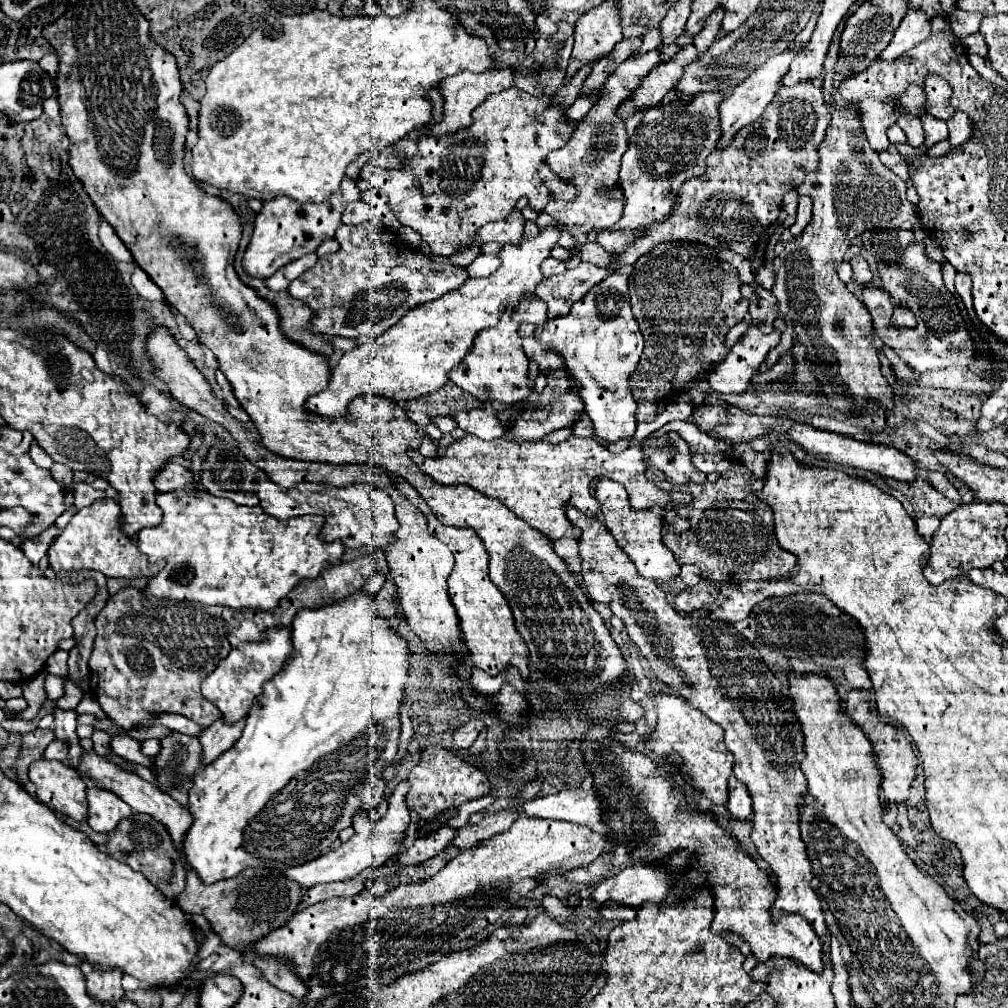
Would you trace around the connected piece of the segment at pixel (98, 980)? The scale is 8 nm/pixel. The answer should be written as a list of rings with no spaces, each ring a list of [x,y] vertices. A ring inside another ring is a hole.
[[[93,970],[85,976],[87,990],[101,1002],[117,1002],[123,998],[121,976],[121,970]]]

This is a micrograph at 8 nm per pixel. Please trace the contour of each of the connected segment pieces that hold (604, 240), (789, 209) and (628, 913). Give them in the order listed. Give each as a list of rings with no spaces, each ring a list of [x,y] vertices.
[[[599,230],[597,242],[607,252],[621,252],[625,248],[625,244],[635,242],[643,234],[645,234],[645,230],[611,230],[611,232],[609,230]]]
[[[791,190],[785,194],[785,198],[783,198],[783,210],[789,216],[795,216],[795,212],[797,212],[797,200],[799,200],[799,196],[797,196],[795,190]]]
[[[605,902],[605,906],[601,906],[601,914],[607,920],[625,922],[625,920],[633,920],[637,916],[637,910],[633,910],[631,906],[617,906],[613,902]]]

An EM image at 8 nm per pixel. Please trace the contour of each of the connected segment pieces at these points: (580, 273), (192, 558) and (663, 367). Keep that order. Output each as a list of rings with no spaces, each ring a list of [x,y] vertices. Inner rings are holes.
[[[581,262],[573,270],[565,270],[561,274],[545,278],[537,286],[537,296],[547,304],[547,316],[563,316],[569,312],[571,304],[583,298],[597,282],[605,278],[605,270],[595,264]]]
[[[173,490],[159,492],[157,506],[163,510],[161,524],[145,528],[137,534],[137,546],[151,562],[165,560],[165,568],[149,580],[141,590],[145,596],[169,598],[175,602],[203,602],[221,604],[233,610],[273,610],[281,598],[303,578],[315,578],[327,566],[341,560],[343,542],[323,542],[321,530],[325,518],[321,516],[297,516],[281,522],[267,516],[259,506],[239,506],[229,498],[217,498],[203,490]]]
[[[661,242],[633,264],[629,294],[633,314],[645,336],[643,356],[629,378],[629,388],[637,400],[637,422],[655,418],[657,398],[677,394],[685,382],[725,360],[725,334],[745,318],[749,306],[739,286],[737,270],[729,262],[689,242]]]

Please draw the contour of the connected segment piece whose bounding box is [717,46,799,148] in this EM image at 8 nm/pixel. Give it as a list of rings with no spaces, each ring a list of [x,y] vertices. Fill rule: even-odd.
[[[789,46],[785,52],[781,52],[781,54],[777,54],[777,56],[771,56],[763,66],[759,66],[757,70],[753,70],[753,74],[749,74],[749,78],[745,78],[743,82],[739,82],[739,84],[725,96],[725,100],[721,102],[721,130],[723,130],[721,140],[723,140],[723,142],[719,142],[717,146],[721,146],[721,148],[727,146],[727,144],[731,142],[733,134],[735,134],[739,128],[751,124],[755,118],[759,118],[759,116],[763,114],[765,106],[775,98],[777,90],[781,88],[781,78],[787,74],[787,70],[789,70],[789,66],[791,66],[795,54],[799,54],[799,48]]]

